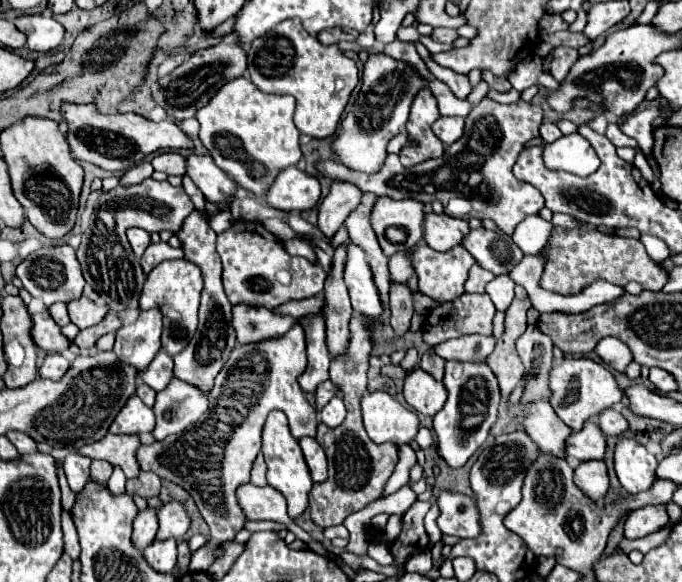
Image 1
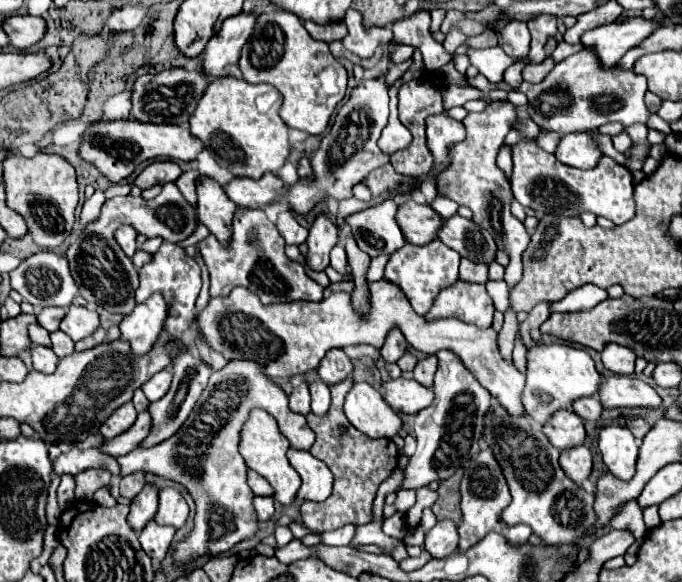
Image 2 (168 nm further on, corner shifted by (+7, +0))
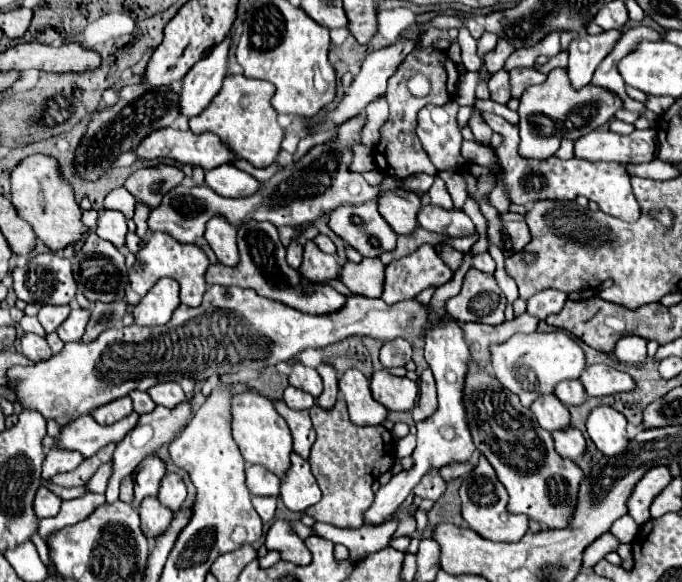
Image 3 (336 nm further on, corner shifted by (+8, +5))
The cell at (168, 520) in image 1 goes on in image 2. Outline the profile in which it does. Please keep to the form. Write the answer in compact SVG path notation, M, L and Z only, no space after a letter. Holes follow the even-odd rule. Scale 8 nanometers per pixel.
M162 488L160 490L160 504L156 512L156 524L160 526L174 526L182 528L188 520L188 504L174 488Z

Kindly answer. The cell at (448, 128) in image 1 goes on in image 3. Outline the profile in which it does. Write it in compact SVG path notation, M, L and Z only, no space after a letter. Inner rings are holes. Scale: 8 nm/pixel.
M451 99L441 107L423 107L417 117L417 137L437 171L461 169L465 165L465 159L461 157L463 137L455 119L457 109L457 101Z

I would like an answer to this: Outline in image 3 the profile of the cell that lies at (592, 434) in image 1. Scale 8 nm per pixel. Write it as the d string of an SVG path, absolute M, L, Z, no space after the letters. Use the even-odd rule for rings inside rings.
M549 393L547 397L537 397L537 401L531 405L531 411L537 417L539 425L547 431L569 427L569 411L553 393Z

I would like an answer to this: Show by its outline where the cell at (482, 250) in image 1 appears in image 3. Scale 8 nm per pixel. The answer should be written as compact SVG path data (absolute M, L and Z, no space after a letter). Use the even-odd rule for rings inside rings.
M423 203L423 209L419 211L417 223L423 229L429 229L433 233L441 233L447 237L465 237L475 231L473 221L459 209L443 209L431 203Z

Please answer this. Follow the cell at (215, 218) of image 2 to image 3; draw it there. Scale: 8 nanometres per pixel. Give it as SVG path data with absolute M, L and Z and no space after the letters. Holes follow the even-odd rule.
M213 217L207 223L205 239L209 247L213 249L219 263L227 267L235 267L239 263L239 251L237 251L237 229L231 227L223 217Z

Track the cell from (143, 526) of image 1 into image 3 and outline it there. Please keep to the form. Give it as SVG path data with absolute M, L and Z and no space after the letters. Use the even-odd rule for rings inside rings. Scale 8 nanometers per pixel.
M153 453L151 457L145 457L135 473L133 473L133 483L135 483L135 501L131 503L135 509L139 507L139 503L149 497L149 495L157 495L161 479L165 475L165 463Z

